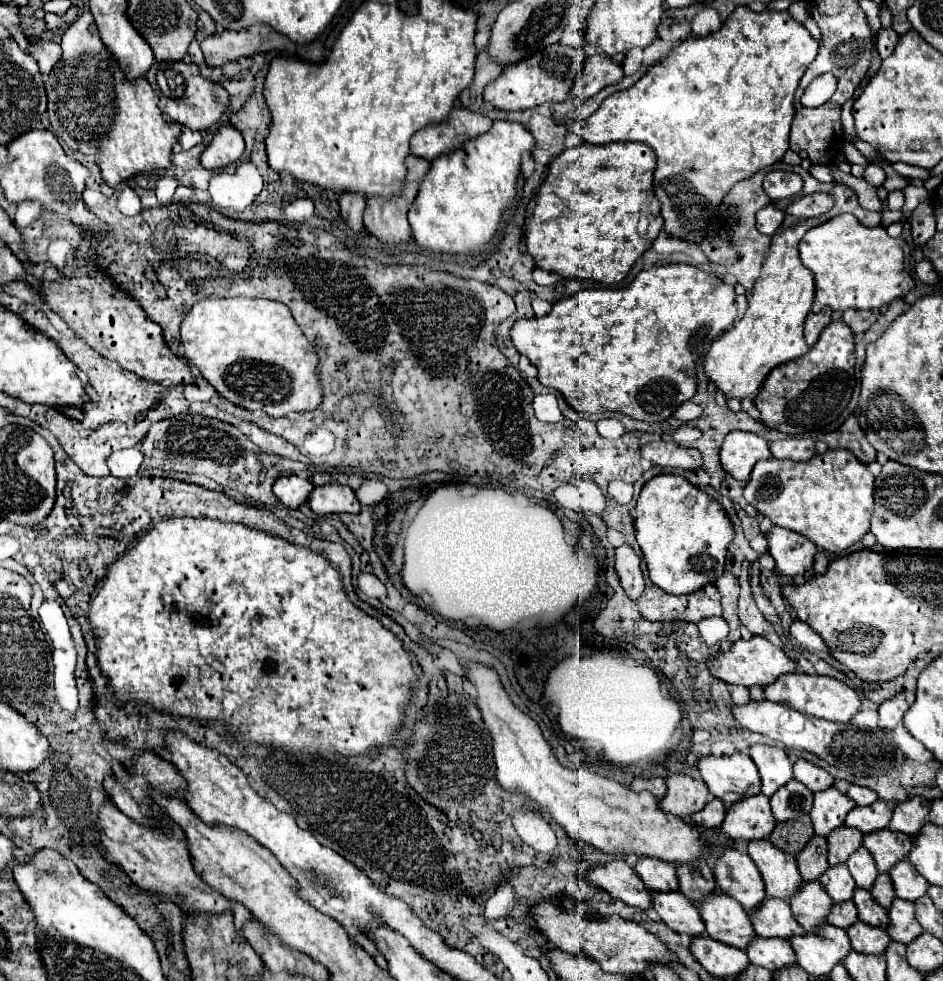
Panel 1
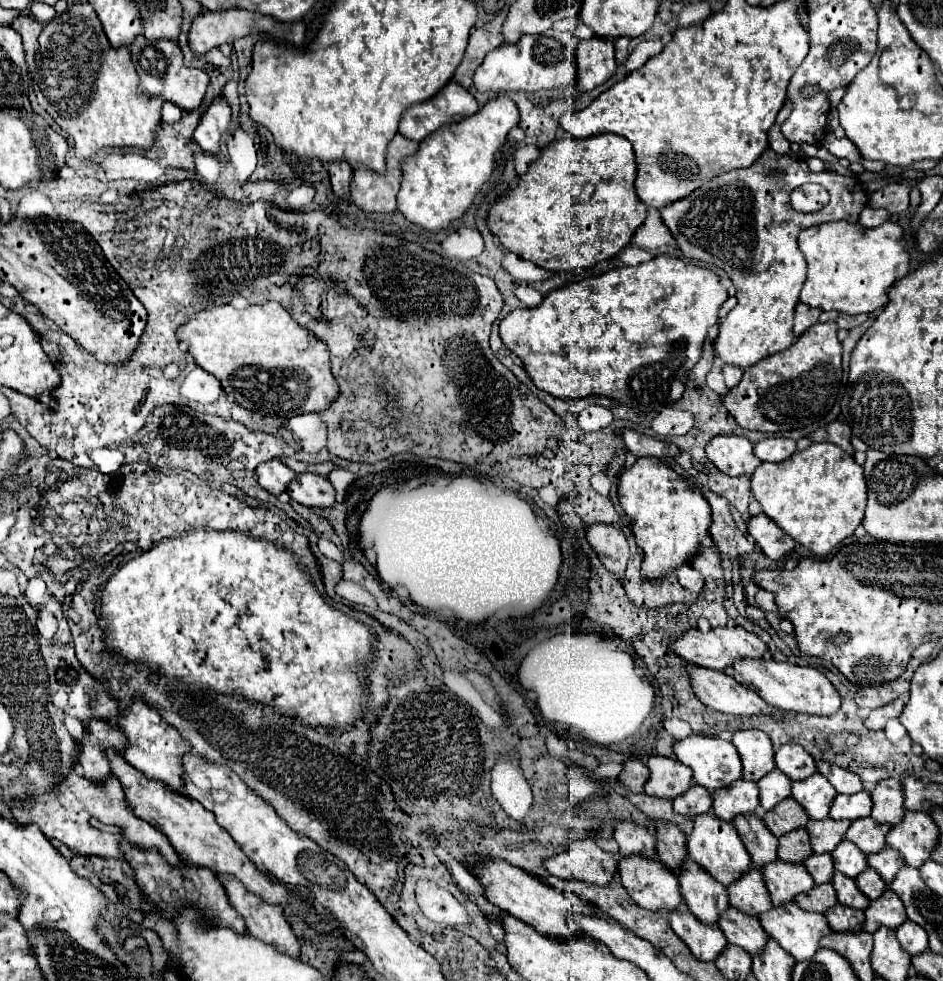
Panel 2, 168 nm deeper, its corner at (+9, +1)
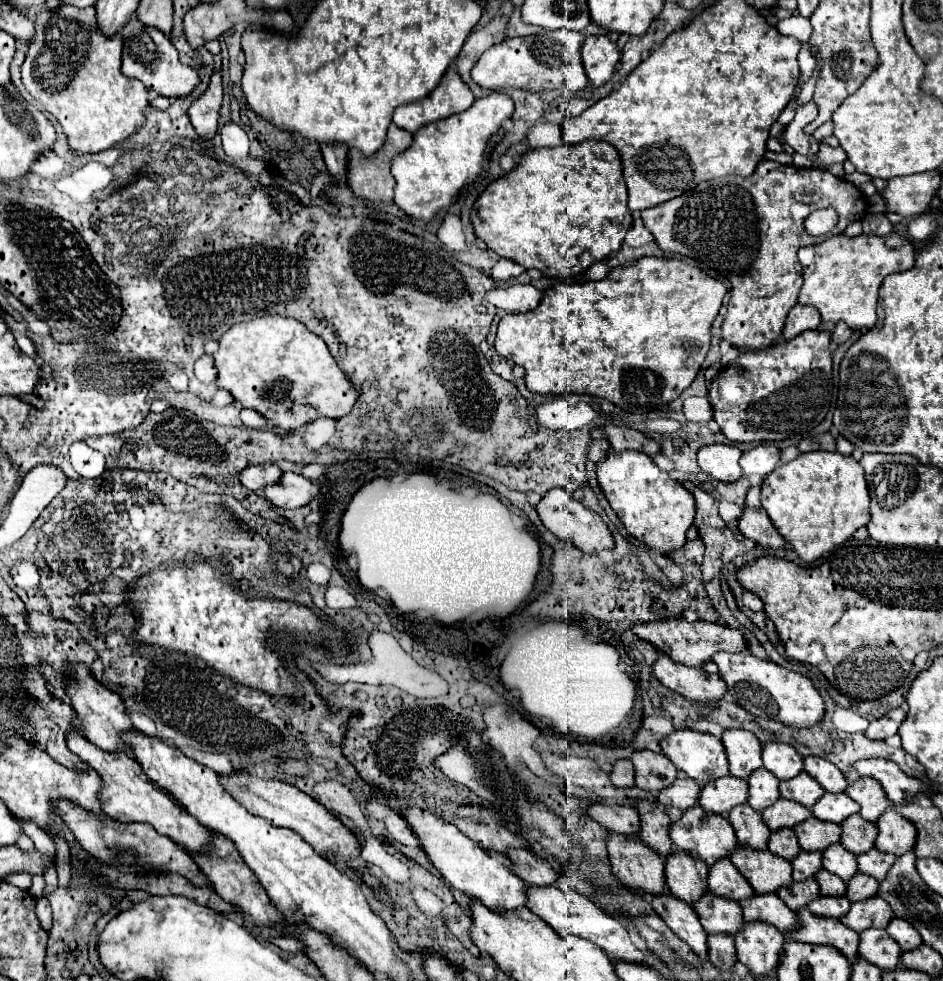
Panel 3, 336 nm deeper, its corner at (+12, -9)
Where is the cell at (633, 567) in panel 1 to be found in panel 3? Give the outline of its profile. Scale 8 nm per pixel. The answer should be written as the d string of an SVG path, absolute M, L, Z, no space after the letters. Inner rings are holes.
M552 488L552 490L548 490L548 494L538 502L536 510L538 510L538 516L540 516L542 524L552 534L556 534L562 540L564 540L564 522L566 522L568 528L570 528L570 540L582 552L586 552L586 554L598 554L602 550L614 550L614 536L612 536L610 528L602 522L602 518L596 512L584 508L580 502L576 502L564 488Z

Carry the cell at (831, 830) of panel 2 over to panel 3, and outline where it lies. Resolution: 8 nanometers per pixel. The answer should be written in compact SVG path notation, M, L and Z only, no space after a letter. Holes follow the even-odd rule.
M810 816L804 824L798 824L794 828L800 848L806 852L824 852L828 846L836 844L842 836L842 828L832 822L822 822Z

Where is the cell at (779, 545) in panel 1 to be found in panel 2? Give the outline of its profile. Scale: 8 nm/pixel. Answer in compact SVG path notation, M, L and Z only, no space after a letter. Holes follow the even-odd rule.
M763 512L749 518L747 532L771 560L785 558L795 546L793 538L783 534L783 530L779 530L779 526L775 526L775 522L771 522L771 518L767 518Z

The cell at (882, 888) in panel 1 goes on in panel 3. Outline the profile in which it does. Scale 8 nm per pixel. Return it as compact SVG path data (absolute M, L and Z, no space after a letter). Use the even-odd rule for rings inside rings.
M856 874L850 882L848 882L848 892L846 898L850 902L860 902L860 900L868 900L874 898L878 894L880 884L876 880L872 880L872 876L864 876L864 874Z

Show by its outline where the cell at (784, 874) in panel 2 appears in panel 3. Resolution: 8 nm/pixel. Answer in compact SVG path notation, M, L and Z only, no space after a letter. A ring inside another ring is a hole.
M740 848L730 856L732 864L740 870L740 874L750 882L756 894L778 892L782 886L790 886L792 866L772 852L752 852L750 848Z

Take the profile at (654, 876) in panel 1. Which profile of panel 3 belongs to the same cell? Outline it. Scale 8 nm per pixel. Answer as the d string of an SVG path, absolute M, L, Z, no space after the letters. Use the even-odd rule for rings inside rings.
M592 804L588 808L588 814L610 834L624 834L628 838L640 834L640 818L634 808L618 804Z

